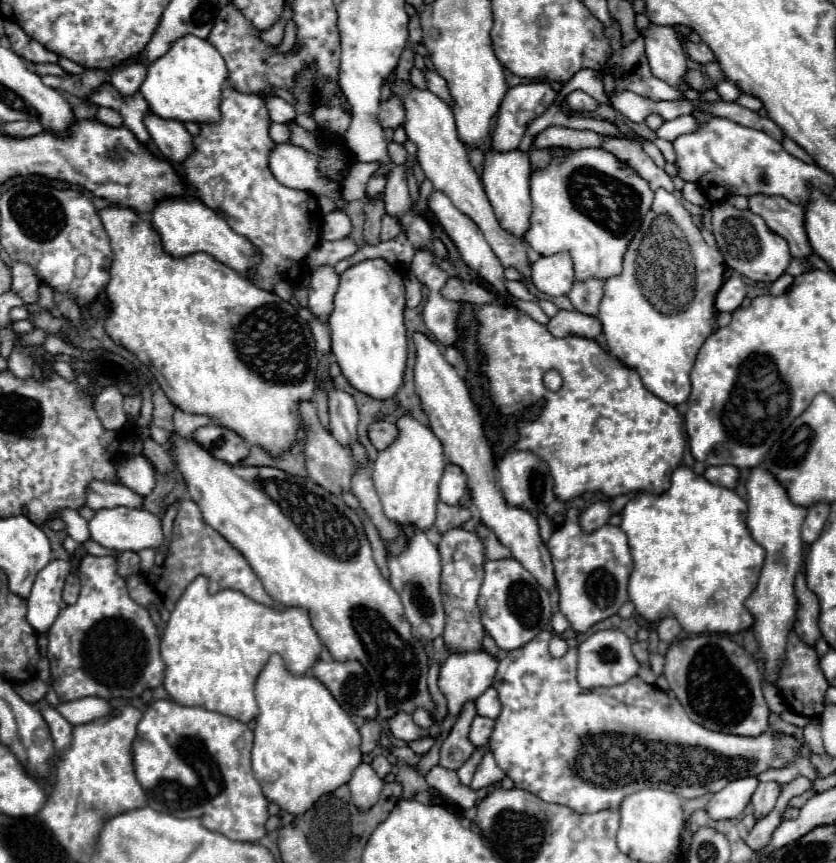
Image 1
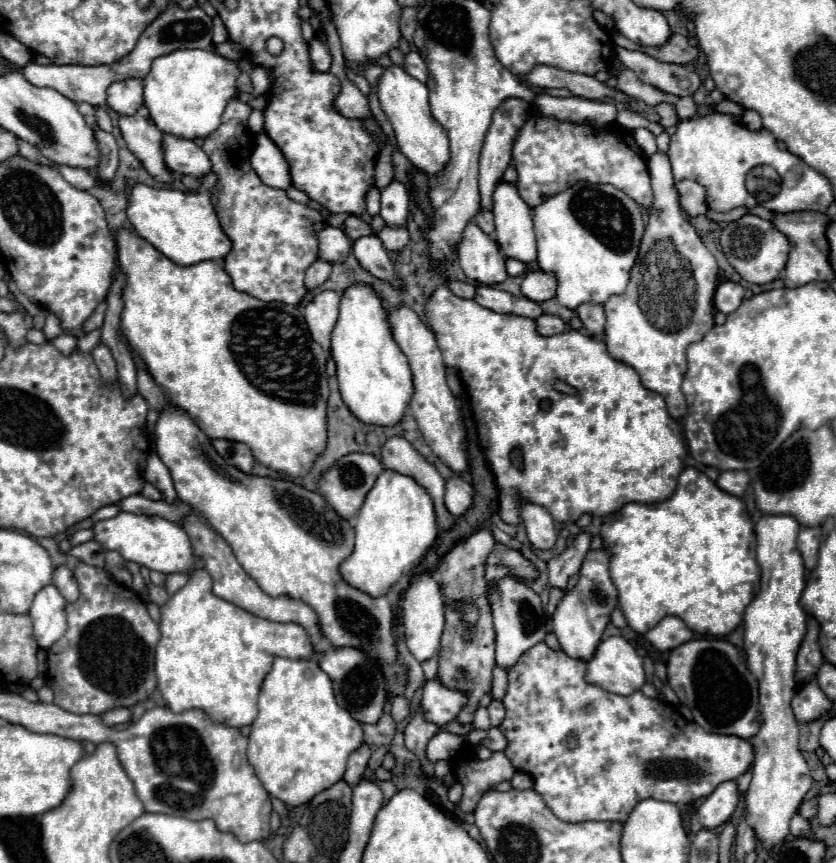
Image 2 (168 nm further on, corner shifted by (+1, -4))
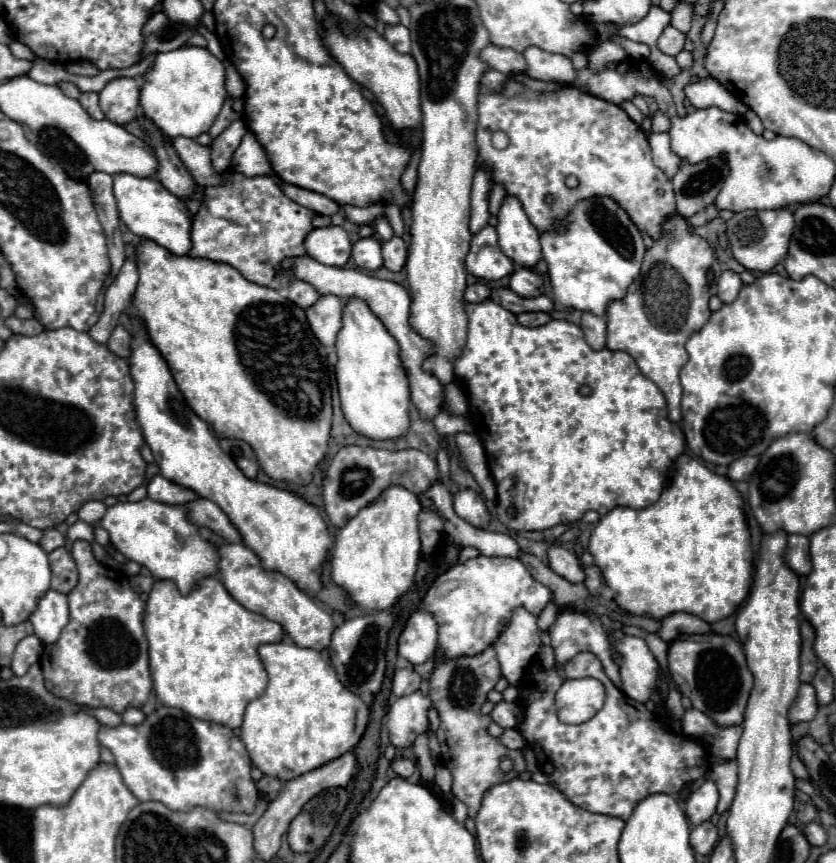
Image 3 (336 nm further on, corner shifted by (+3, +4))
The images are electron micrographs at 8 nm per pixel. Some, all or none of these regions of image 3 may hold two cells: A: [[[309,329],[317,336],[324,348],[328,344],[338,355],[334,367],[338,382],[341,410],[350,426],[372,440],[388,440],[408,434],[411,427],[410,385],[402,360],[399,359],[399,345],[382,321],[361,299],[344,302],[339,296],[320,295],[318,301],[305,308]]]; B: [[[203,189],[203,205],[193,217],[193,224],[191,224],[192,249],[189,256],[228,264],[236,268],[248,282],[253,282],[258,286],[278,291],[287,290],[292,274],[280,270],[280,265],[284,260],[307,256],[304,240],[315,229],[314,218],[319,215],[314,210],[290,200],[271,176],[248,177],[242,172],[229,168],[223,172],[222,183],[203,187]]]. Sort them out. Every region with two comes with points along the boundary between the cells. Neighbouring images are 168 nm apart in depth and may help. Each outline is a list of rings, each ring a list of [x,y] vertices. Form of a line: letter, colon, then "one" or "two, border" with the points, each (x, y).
A: two, border (344, 302), (341, 311), (341, 327), (336, 334), (333, 347)
B: one

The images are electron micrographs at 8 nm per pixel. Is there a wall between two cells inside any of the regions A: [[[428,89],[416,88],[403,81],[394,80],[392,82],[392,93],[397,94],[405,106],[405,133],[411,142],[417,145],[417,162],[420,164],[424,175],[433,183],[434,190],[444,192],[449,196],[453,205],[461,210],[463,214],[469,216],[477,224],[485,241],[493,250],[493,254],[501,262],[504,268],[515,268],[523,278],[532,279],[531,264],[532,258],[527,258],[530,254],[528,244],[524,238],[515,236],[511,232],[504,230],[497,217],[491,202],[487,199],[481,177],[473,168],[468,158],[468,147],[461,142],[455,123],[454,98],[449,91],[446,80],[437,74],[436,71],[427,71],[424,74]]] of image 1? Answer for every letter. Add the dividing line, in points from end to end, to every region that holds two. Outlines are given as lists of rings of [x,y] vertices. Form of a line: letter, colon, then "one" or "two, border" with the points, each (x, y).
A: two, border (428, 89), (440, 99), (452, 108)

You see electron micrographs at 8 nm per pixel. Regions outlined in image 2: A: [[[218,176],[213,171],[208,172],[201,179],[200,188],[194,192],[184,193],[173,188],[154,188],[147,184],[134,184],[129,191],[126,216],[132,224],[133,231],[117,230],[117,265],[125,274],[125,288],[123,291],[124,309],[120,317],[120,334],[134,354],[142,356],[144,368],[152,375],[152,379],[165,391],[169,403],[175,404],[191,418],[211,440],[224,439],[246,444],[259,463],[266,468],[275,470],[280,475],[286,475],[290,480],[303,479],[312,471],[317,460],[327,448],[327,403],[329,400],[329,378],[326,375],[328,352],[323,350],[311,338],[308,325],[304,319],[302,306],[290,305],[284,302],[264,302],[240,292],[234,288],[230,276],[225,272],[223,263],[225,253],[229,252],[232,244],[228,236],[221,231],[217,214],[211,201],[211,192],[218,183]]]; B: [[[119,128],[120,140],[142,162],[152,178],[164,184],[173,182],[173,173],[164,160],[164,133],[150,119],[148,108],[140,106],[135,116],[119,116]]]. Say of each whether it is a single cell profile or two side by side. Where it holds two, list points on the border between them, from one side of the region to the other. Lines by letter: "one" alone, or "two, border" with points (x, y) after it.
A: two, border (133, 232), (149, 241), (180, 265), (190, 265), (204, 259), (213, 259), (219, 262)
B: one

